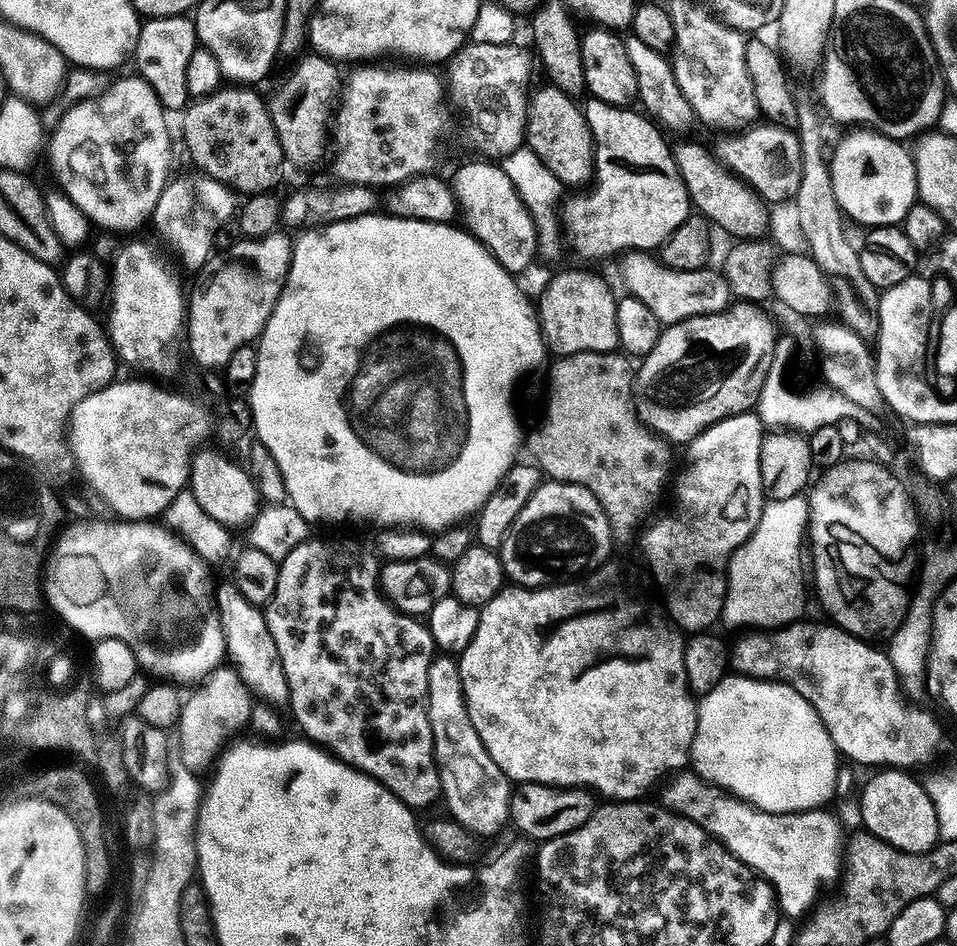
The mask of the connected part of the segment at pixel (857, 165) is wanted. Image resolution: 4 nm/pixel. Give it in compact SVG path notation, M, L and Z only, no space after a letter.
M852 130L849 136L844 136L836 144L836 149L831 149L830 152L830 167L832 170L832 181L834 182L834 198L838 198L838 206L841 212L849 221L852 220L856 224L865 224L865 229L871 230L874 228L887 228L889 226L899 225L906 218L906 214L912 209L912 205L917 203L918 197L916 194L916 161L913 153L904 149L905 145L898 140L892 140L890 137L879 136L871 130Z

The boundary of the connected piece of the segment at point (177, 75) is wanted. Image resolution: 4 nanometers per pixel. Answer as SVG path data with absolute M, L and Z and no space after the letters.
M187 15L153 16L141 23L134 53L135 71L148 83L150 90L154 90L158 102L169 113L179 113L189 103L186 66L190 63L190 54L194 54L197 46L196 26Z

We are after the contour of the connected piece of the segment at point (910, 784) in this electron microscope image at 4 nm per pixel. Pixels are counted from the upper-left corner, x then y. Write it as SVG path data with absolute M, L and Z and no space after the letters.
M885 767L877 776L872 776L864 784L864 789L860 792L860 816L864 819L863 827L872 836L877 836L882 842L886 842L890 846L894 846L899 852L928 852L931 848L936 847L938 841L941 839L940 827L938 826L938 814L934 810L934 802L930 795L929 789L927 787L923 788L918 781L915 780L913 773L908 770L901 770L898 768Z

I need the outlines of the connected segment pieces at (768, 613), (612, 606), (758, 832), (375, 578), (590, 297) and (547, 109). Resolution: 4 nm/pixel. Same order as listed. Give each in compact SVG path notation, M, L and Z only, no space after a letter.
M803 495L794 498L784 498L782 500L768 500L764 505L760 521L756 529L750 534L750 538L745 544L740 546L736 553L732 555L728 563L728 589L726 590L726 598L724 599L724 615L722 624L728 628L750 628L746 630L775 630L784 627L785 624L794 624L797 620L805 615L804 612L804 576L806 580L806 564L800 561L800 547L805 547L806 533L808 530L808 502Z
M609 562L601 564L595 572L589 572L583 578L573 578L567 582L557 582L542 588L525 588L523 586L505 586L500 589L500 593L490 603L485 604L479 609L480 617L478 618L478 630L474 634L474 638L470 638L470 646L466 646L464 652L459 653L458 663L460 666L460 677L462 678L462 690L464 691L464 701L466 702L466 710L470 714L470 722L474 722L474 730L478 730L478 738L482 738L482 746L486 746L486 754L490 754L490 758L494 758L494 762L498 766L498 770L502 770L502 774L508 776L509 781L516 784L548 784L551 788L582 788L591 790L597 797L603 798L608 802L636 802L644 796L663 776L671 777L673 774L679 773L681 770L687 769L690 764L692 754L692 743L694 742L694 734L696 733L696 710L698 707L697 697L691 688L688 687L688 679L686 678L686 662L684 661L685 637L679 628L672 623L665 605L659 599L656 600L652 596L647 596L648 588L640 581L640 576L636 572L627 572L620 564Z
M691 770L681 771L668 783L664 792L663 807L669 812L685 816L690 822L702 826L713 838L721 844L734 858L744 863L747 868L762 880L767 880L776 896L779 911L788 916L804 916L812 908L812 903L820 896L820 888L841 879L842 869L846 864L846 832L840 829L840 824L828 813L828 810L813 810L810 812L783 812L774 814L764 812L761 808L732 796L724 788L719 788L696 775Z
M304 540L286 558L279 561L280 573L278 586L274 586L274 598L264 605L262 611L266 618L266 626L270 630L270 638L274 638L274 646L278 646L278 658L282 658L282 670L286 674L288 687L287 707L292 708L292 716L301 728L303 735L313 744L319 744L338 760L351 764L359 772L379 780L380 785L388 788L406 807L413 810L428 808L435 800L441 799L440 775L436 769L436 756L432 753L432 731L428 717L428 671L434 655L432 635L423 619L408 616L395 608L384 595L380 585L382 560L371 547L359 544L356 540Z
M590 272L558 273L545 286L540 304L538 300L538 319L545 349L556 358L579 352L617 351L620 348L617 299L617 293L612 293L607 282L600 276Z
M545 83L544 86L527 97L525 145L542 159L543 165L558 178L561 185L573 188L587 185L594 176L596 147L593 146L584 109L579 103L575 104L577 101L571 95L552 83Z

